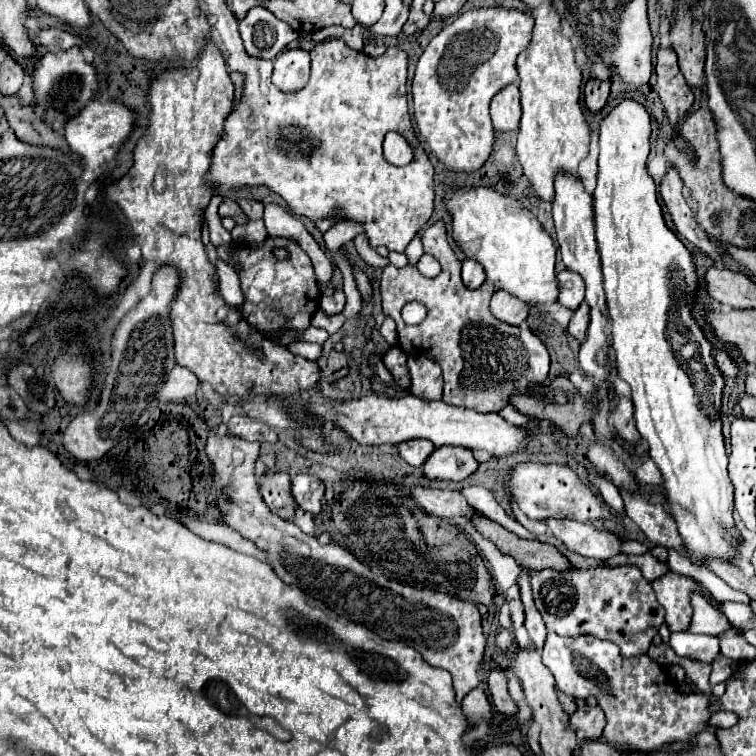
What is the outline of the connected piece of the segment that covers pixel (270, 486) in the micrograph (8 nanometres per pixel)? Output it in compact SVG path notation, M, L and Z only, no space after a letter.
M276 473L272 477L262 477L262 497L266 505L282 519L292 521L296 515L296 503L290 491L290 477L286 473Z

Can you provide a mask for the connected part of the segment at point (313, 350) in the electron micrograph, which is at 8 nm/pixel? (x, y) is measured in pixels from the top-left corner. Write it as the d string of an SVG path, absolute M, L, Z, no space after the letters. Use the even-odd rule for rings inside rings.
M300 341L300 343L290 343L290 345L288 345L288 351L292 351L294 355L302 355L302 357L306 357L306 359L318 361L320 355L322 355L322 345L320 345L320 343Z

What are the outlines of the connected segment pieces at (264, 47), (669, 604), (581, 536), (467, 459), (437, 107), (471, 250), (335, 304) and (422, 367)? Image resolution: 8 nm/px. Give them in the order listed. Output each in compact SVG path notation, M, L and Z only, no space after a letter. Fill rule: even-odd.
M260 5L252 7L240 21L240 35L248 55L262 59L274 59L290 41L298 39L298 33L288 23Z
M670 571L652 581L652 587L656 591L658 603L666 609L666 623L670 625L670 631L686 629L692 619L690 593L694 589L702 591L700 585L696 585L690 577Z
M544 519L544 523L568 551L582 557L608 559L620 551L620 539L608 531L596 531L586 523L568 519Z
M438 447L422 467L422 473L430 479L462 481L474 473L478 461L468 447Z
M506 7L470 9L460 13L454 21L446 23L418 59L412 81L412 101L414 101L414 119L418 137L446 169L456 173L474 173L492 155L494 135L492 135L488 107L498 89L504 89L518 81L516 59L518 53L522 53L530 45L532 27L534 27L534 17L518 9L506 9Z
M490 187L448 193L446 205L452 215L452 237L468 257L462 263L462 281L468 289L478 289L484 281L494 283L498 289L520 297L536 313L544 313L548 303L558 301L560 283L554 271L556 245L530 211L516 199L500 195Z
M336 291L334 297L322 297L320 309L322 309L324 313L328 313L328 315L338 315L338 313L342 313L344 303L346 303L344 293L342 293L342 291Z
M408 357L408 369L410 369L410 393L428 399L440 399L442 397L442 369L424 357Z

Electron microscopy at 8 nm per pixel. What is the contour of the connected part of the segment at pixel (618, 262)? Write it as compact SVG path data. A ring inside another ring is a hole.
M622 99L616 107L612 107L612 111L600 121L600 157L598 157L598 185L592 193L594 199L594 225L596 225L596 241L598 241L598 251L602 257L602 273L604 273L604 291L606 291L606 301L608 301L608 315L612 319L612 347L616 351L616 363L618 363L618 375L630 385L632 389L632 401L634 401L634 419L636 419L636 427L640 431L640 435L648 441L648 455L650 459L656 463L656 467L662 473L662 487L664 487L664 495L668 501L668 511L672 513L676 525L678 525L678 533L682 537L682 545L686 549L686 557L690 559L692 565L696 567L704 567L704 563L708 559L718 559L724 563L736 563L740 557L740 547L744 545L744 539L734 531L736 523L734 523L734 489L726 471L726 463L728 463L728 455L724 449L724 435L722 435L722 391L726 385L726 377L722 375L722 371L716 367L714 361L714 345L708 341L708 337L704 335L702 325L694 319L694 305L696 305L696 297L698 297L698 289L702 289L700 279L698 279L698 271L696 271L696 263L692 253L686 249L686 245L676 237L676 233L668 227L662 207L658 203L658 191L656 191L656 183L654 179L648 175L646 171L646 159L650 153L650 135L652 135L652 125L650 125L650 113L644 109L644 105L640 105L634 99ZM692 363L700 363L704 365L706 371L706 379L694 379L694 371L692 371Z

